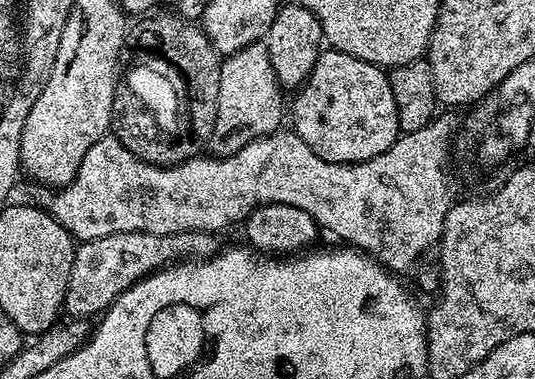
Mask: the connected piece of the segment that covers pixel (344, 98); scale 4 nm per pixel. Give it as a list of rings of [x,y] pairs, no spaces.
[[[333,50],[318,53],[316,66],[312,66],[312,74],[308,74],[306,83],[297,89],[294,100],[293,131],[298,133],[308,146],[320,158],[333,164],[359,164],[361,160],[371,160],[384,150],[388,150],[400,135],[398,126],[398,107],[392,94],[389,75],[376,64],[369,64],[360,58],[352,58],[352,54],[344,54]]]

